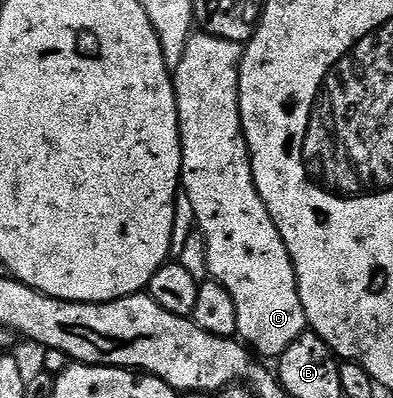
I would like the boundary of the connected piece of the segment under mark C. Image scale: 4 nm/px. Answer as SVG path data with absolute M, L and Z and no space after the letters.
M197 31L186 42L182 62L178 62L174 69L182 146L180 179L183 195L188 196L190 206L194 206L196 228L199 235L200 232L204 235L204 244L208 247L207 275L220 283L234 300L237 311L235 335L250 346L257 357L279 358L286 346L306 331L308 319L306 310L302 310L296 271L286 250L286 242L282 242L282 234L278 234L278 226L274 226L274 218L270 218L266 202L262 202L262 194L258 194L258 186L254 186L252 159L240 117L240 61L243 58L241 45L206 32Z

